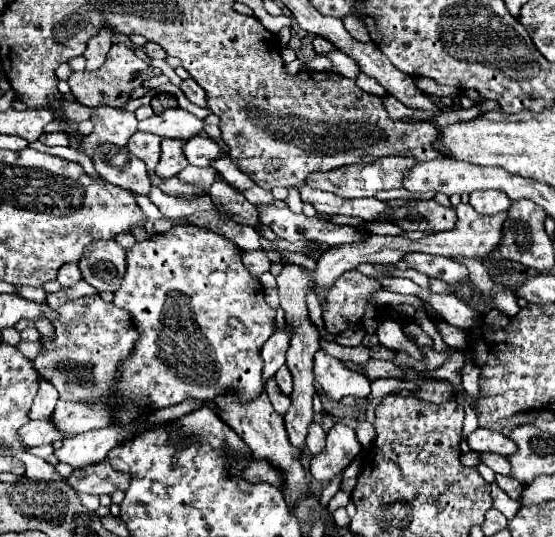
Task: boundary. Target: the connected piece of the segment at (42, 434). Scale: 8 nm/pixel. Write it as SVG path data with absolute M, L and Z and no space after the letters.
M32 420L30 424L24 424L20 430L20 442L26 448L32 446L40 446L40 444L50 444L54 440L62 440L58 436L58 432L54 432L54 428L50 428L50 420Z

